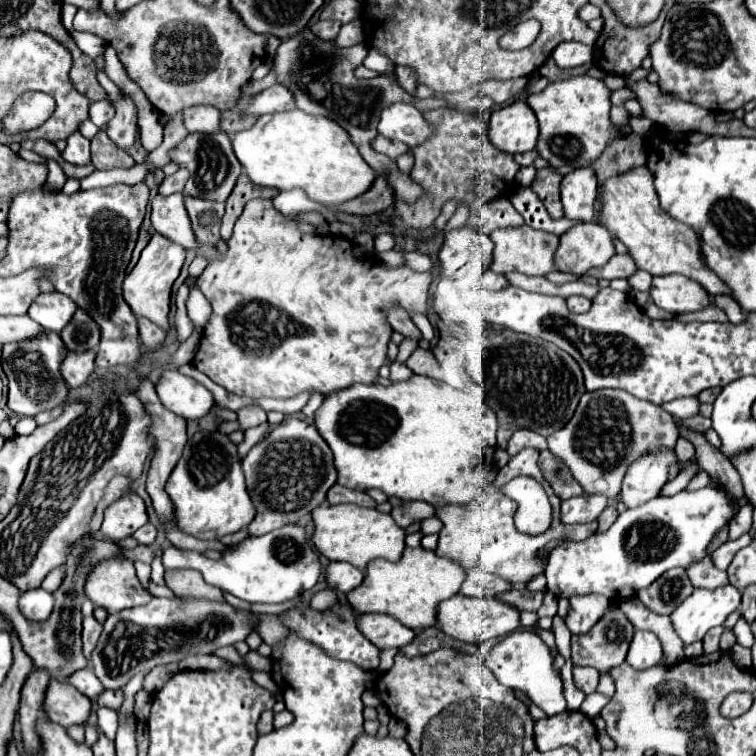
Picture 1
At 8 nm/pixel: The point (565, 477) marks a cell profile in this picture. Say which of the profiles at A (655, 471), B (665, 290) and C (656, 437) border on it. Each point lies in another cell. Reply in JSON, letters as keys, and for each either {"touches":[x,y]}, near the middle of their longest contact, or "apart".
{"A":"apart","B":"apart","C":{"touches":[568,468]}}

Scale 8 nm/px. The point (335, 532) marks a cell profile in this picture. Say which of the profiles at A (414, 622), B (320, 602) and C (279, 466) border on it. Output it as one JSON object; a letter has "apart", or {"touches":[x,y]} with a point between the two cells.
{"A":{"touches":[386,559]},"B":"apart","C":{"touches":[318,506]}}

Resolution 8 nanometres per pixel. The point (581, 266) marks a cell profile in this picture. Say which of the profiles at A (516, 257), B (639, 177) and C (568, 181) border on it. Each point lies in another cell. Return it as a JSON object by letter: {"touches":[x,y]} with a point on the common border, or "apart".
{"A":{"touches":[555,252]},"B":{"touches":[606,228]},"C":{"touches":[585,222]}}

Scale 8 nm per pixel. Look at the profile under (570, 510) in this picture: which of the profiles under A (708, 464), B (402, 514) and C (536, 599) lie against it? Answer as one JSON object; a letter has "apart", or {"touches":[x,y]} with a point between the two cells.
{"A":"apart","B":"apart","C":"apart"}

